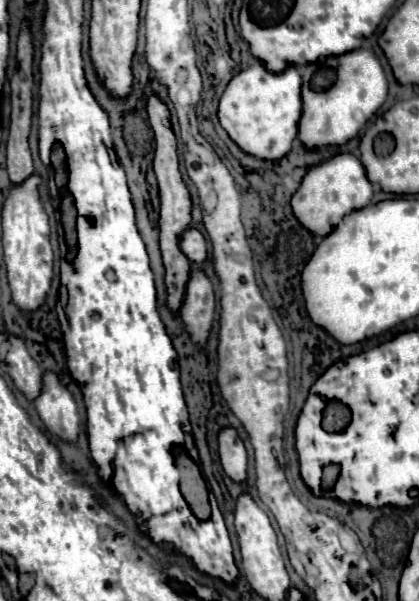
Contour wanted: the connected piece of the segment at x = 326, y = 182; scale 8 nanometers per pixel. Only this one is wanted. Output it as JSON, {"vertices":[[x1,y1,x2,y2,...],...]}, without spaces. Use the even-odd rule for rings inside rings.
{"vertices":[[336,153,334,157,308,167,300,189,292,195,292,209,298,221,310,233,324,237,336,229,336,223,340,223,340,219,348,215,348,211,366,207,370,199,372,199,372,183,366,177,362,161,352,153]]}

